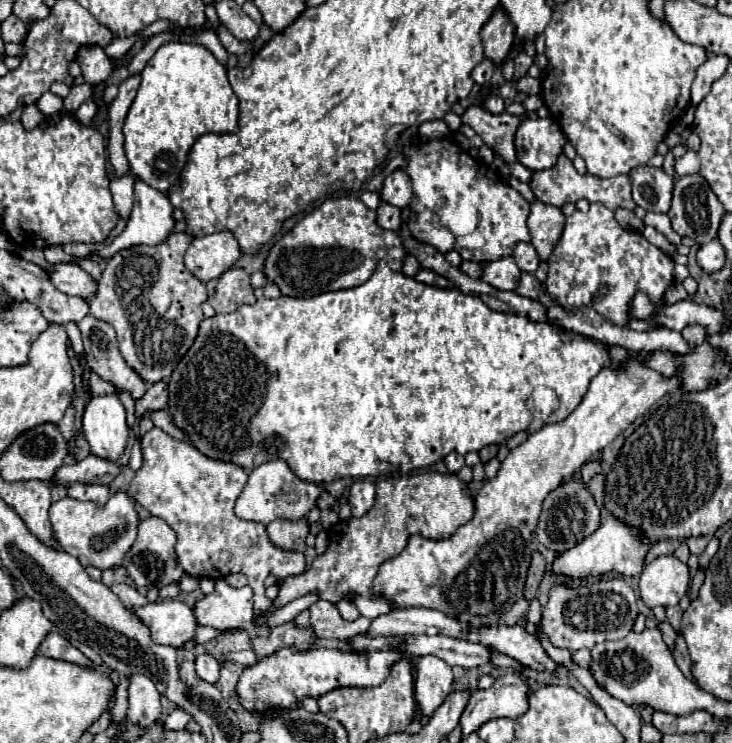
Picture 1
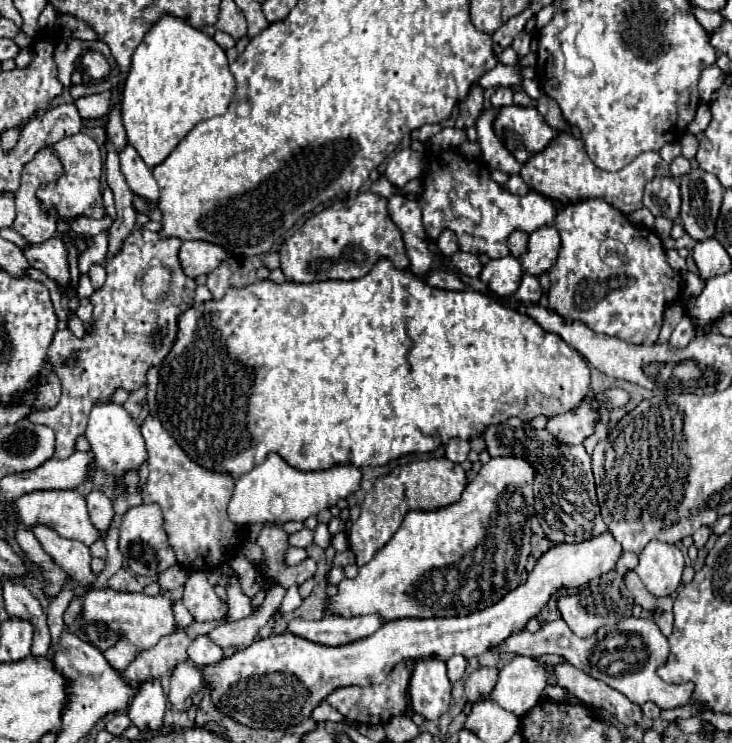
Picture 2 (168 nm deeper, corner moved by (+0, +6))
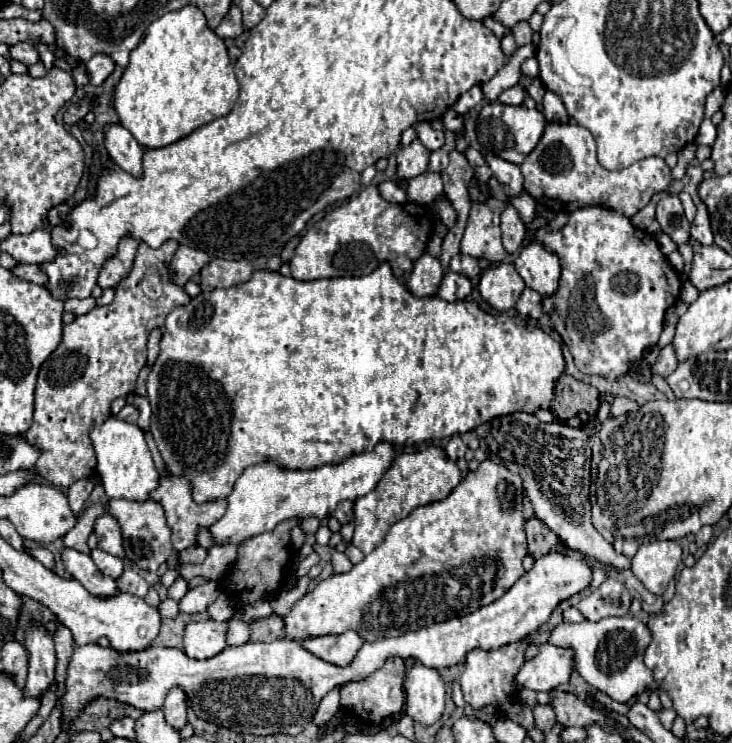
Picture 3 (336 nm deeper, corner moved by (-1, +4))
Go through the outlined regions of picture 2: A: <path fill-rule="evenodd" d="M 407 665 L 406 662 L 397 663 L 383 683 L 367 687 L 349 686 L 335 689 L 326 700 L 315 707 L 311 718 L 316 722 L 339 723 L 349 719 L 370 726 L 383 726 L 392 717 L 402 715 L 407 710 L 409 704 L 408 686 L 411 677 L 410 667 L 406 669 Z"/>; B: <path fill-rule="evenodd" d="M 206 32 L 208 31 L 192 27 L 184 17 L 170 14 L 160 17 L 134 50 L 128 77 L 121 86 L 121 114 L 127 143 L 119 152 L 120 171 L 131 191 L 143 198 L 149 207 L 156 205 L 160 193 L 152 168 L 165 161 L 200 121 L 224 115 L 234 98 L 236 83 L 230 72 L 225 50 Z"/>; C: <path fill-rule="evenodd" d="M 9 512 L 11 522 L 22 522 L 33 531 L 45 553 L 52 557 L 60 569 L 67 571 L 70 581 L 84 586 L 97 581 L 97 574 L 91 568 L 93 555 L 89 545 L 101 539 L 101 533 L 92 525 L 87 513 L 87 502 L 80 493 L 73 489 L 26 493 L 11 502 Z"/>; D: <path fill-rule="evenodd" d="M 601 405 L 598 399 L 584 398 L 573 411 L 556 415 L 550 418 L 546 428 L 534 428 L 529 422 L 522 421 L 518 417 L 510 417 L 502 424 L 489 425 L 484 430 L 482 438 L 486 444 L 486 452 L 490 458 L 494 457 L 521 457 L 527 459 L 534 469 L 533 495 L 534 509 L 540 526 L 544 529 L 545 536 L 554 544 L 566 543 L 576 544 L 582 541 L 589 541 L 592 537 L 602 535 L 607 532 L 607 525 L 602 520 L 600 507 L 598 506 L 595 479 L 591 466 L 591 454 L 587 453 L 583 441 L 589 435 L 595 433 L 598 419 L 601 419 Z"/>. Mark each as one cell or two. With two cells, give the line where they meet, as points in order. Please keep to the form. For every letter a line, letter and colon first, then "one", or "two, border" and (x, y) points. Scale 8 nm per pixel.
A: two, border (324, 700), (327, 700), (345, 718)
B: two, border (127, 143), (135, 149), (151, 168)
C: two, border (31, 530), (36, 524), (45, 524), (62, 536), (80, 540), (88, 546)
D: two, border (544, 428), (556, 439), (564, 443), (582, 444)

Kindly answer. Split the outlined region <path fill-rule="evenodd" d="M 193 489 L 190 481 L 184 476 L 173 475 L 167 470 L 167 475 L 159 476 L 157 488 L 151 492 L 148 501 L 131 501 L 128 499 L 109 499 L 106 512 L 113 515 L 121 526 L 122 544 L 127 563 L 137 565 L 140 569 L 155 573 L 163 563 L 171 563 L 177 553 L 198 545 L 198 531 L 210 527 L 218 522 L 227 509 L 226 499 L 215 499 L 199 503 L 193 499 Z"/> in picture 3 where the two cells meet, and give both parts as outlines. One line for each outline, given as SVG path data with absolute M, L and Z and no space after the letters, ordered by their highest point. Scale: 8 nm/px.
M167 470L167 475L159 476L157 488L151 492L149 500L156 501L163 507L166 523L171 530L171 544L177 553L198 545L198 531L210 527L218 522L227 509L226 499L215 499L199 503L193 499L193 489L190 481L184 476L173 475Z
M109 499L106 512L113 515L121 526L125 561L127 561L129 565L135 563L140 569L155 573L163 563L171 563L171 561L173 561L171 557L173 557L173 559L177 557L176 549L174 549L173 544L171 544L171 530L169 530L166 523L164 509L159 503L156 503L156 501L148 500L142 502L128 499Z

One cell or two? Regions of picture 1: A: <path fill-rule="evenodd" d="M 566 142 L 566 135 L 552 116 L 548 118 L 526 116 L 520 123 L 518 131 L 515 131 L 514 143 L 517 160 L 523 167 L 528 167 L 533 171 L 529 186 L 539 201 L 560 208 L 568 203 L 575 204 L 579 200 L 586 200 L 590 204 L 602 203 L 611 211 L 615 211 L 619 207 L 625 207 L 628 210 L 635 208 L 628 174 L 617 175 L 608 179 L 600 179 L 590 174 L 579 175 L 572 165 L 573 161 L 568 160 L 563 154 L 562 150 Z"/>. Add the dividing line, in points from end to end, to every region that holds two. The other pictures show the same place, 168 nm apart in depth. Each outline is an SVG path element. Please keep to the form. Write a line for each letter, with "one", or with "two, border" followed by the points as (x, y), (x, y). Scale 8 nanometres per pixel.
A: two, border (562, 153), (552, 166), (533, 172)

